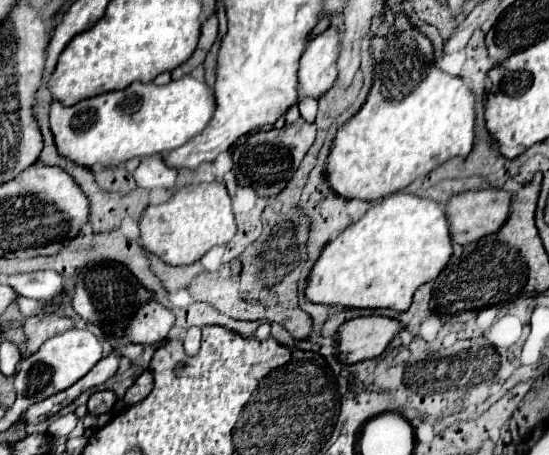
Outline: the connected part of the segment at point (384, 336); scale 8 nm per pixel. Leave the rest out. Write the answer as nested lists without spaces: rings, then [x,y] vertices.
[[[357,317],[339,327],[339,359],[359,363],[379,357],[405,327],[389,317]]]

